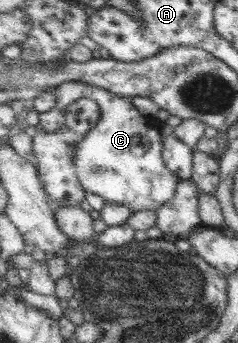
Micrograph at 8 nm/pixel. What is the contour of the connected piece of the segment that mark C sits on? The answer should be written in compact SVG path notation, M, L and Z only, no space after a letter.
M80 81L64 82L55 95L56 107L35 115L35 120L48 133L65 127L68 106L76 99L90 98L99 105L99 120L75 145L76 174L84 191L102 197L105 202L126 206L134 212L155 210L173 198L181 180L164 166L161 158L162 133L154 119L140 114L124 97Z

